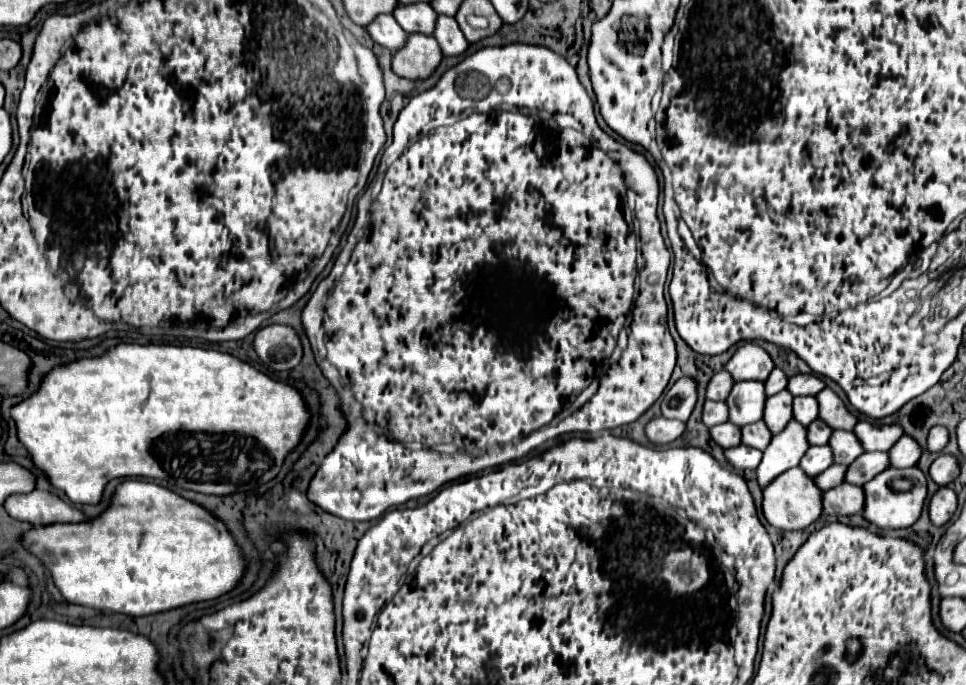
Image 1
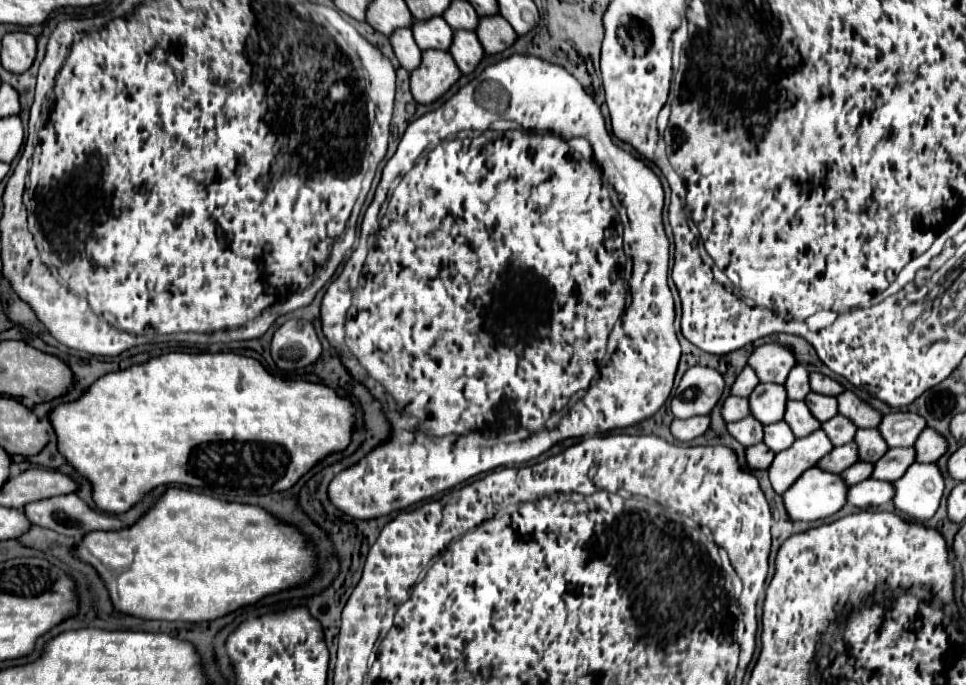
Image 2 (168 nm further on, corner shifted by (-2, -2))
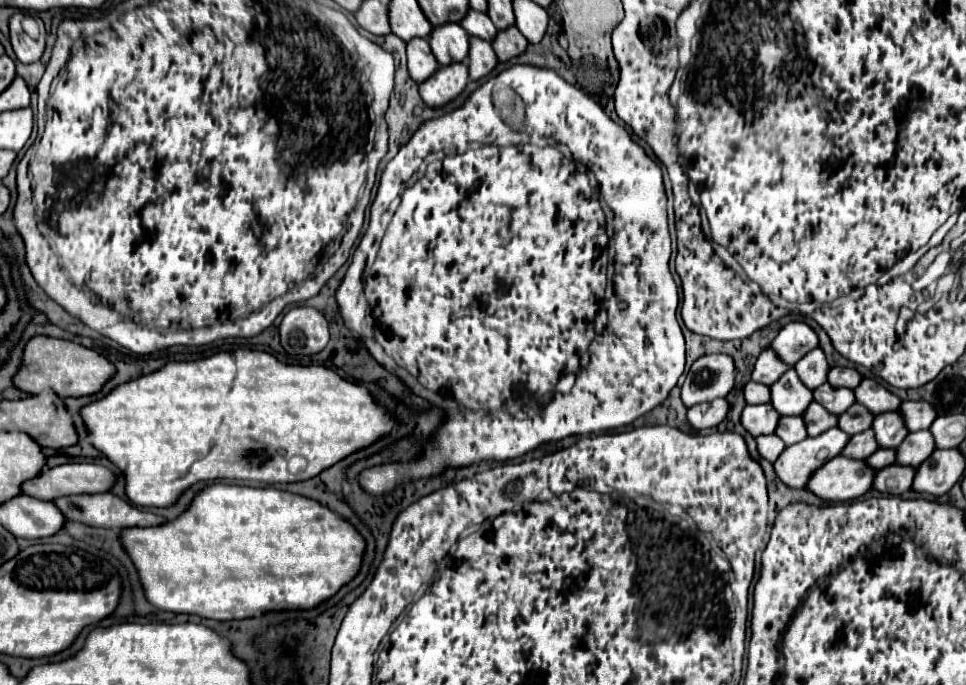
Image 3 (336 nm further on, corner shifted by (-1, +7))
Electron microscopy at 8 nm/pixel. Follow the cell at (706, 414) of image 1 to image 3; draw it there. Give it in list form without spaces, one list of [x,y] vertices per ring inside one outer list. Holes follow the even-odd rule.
[[[750,381],[750,383],[744,385],[744,399],[746,399],[748,405],[754,405],[754,403],[768,403],[768,387]]]

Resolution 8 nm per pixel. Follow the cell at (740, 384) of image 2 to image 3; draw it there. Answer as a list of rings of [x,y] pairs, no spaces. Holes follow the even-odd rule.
[[[764,349],[758,359],[756,365],[752,369],[752,381],[762,383],[762,385],[772,385],[772,381],[776,381],[776,377],[780,377],[780,373],[784,373],[784,369],[790,369],[788,365],[784,365],[774,353],[772,349]]]

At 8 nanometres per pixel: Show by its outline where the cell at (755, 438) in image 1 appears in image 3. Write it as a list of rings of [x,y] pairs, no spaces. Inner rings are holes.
[[[780,417],[778,421],[778,427],[776,427],[776,435],[786,443],[786,445],[792,445],[792,443],[798,443],[802,439],[808,437],[806,433],[806,427],[802,427],[802,417]]]

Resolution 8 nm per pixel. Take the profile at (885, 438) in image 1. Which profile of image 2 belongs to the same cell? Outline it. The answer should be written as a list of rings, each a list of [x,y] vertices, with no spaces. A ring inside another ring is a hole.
[[[895,412],[887,414],[883,422],[879,424],[879,430],[885,438],[885,442],[895,448],[895,446],[913,446],[919,434],[925,430],[927,422],[919,414],[913,412]]]

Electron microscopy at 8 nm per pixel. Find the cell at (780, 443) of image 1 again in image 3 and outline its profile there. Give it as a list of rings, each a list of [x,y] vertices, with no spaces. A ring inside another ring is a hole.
[[[832,427],[818,437],[806,437],[780,453],[780,457],[774,461],[774,471],[784,485],[802,489],[816,467],[840,455],[840,449],[844,449],[848,439],[850,437],[838,427]]]

